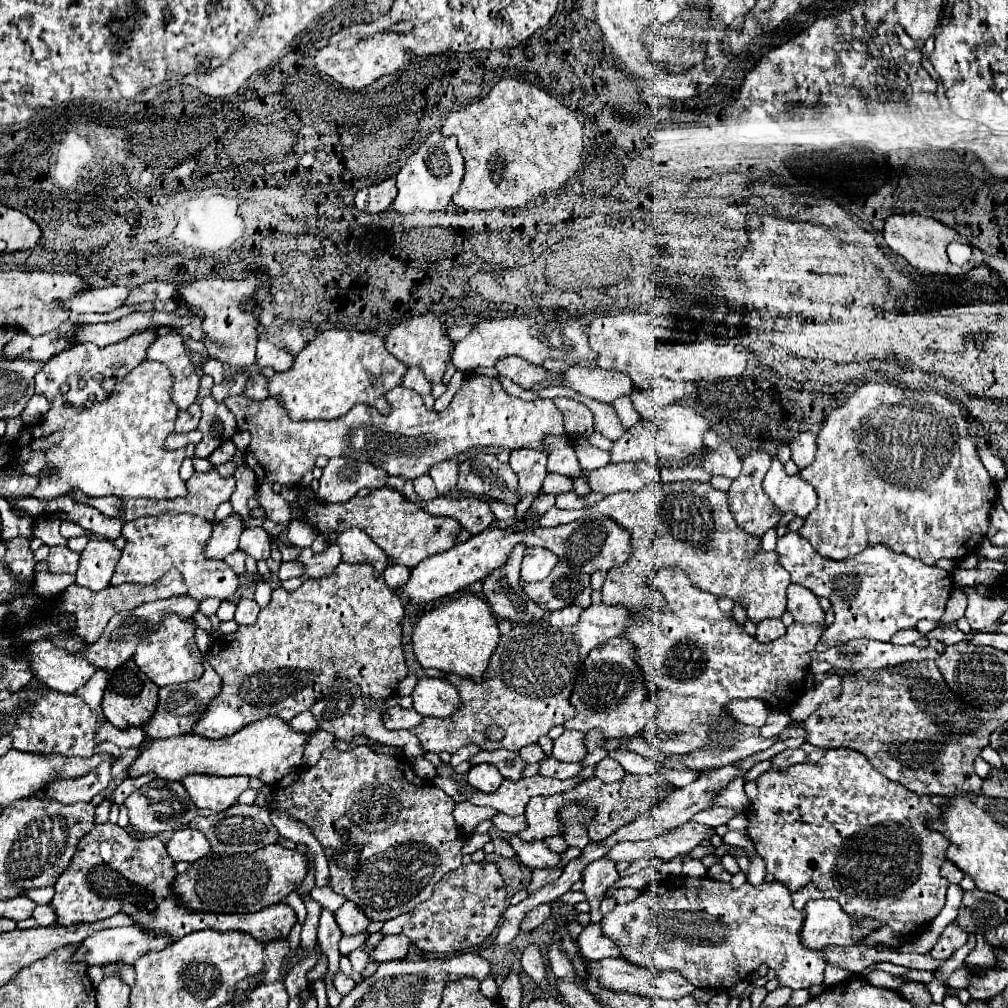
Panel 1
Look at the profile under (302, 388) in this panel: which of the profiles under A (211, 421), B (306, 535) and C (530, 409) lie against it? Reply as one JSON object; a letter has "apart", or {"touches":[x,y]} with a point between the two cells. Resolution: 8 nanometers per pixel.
{"A":"apart","B":"apart","C":{"touches":[341,415]}}

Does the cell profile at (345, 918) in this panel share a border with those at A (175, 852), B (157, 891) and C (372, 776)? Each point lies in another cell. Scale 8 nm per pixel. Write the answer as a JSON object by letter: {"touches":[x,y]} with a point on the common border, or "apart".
{"A":"apart","B":"apart","C":{"touches":[360,909]}}

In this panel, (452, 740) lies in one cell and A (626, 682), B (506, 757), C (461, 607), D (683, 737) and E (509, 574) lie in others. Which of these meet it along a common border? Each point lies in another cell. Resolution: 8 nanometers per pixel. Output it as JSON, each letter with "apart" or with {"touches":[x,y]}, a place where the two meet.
{"A":{"touches":[579,671]},"B":{"touches":[499,749]},"C":{"touches":[484,670]},"D":{"touches":[631,623]},"E":{"touches":[527,624]}}

